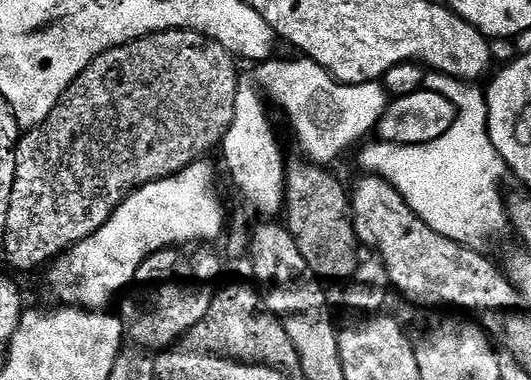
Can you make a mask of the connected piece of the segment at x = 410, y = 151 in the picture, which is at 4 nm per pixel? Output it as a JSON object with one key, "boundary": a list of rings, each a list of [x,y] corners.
{"boundary":[[[440,72],[426,73],[423,77],[424,91],[441,94],[453,103],[455,118],[453,126],[441,134],[441,138],[433,138],[428,144],[417,146],[401,146],[400,144],[384,144],[374,142],[363,149],[359,156],[363,159],[363,172],[372,176],[380,176],[395,187],[397,194],[405,198],[405,202],[419,215],[437,234],[445,238],[453,238],[453,242],[461,242],[467,248],[482,249],[483,244],[490,242],[494,236],[508,231],[507,205],[505,192],[502,192],[503,179],[508,179],[507,163],[497,154],[496,147],[488,134],[488,108],[484,89],[472,81],[455,79]]]}

